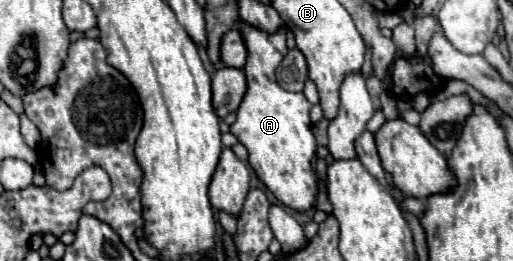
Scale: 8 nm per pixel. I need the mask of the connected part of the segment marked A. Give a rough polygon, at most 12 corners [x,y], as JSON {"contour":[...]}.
{"contour":[[239,22],[247,92],[229,132],[279,202],[309,210],[317,142],[275,68],[287,26]]}

